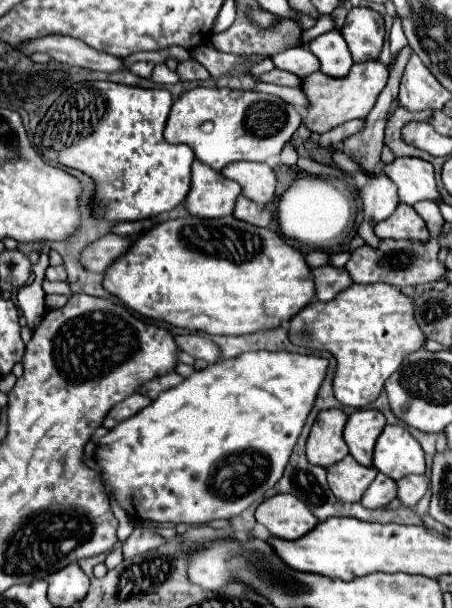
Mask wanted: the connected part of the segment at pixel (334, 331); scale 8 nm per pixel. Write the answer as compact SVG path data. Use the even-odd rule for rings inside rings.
M352 284L346 290L342 290L334 300L330 302L310 302L308 308L300 310L292 320L288 328L288 338L294 346L300 348L320 348L328 350L336 358L336 372L334 372L334 396L344 406L362 408L372 404L378 394L384 388L384 382L396 368L400 366L400 360L406 354L412 354L420 346L424 346L424 334L420 332L420 326L416 324L412 316L412 302L408 296L404 296L400 290L388 286L388 284Z

